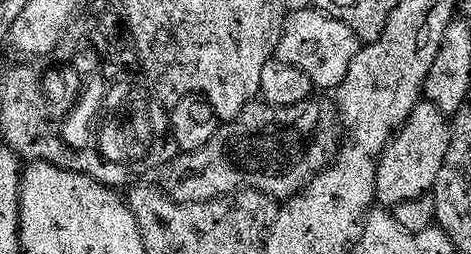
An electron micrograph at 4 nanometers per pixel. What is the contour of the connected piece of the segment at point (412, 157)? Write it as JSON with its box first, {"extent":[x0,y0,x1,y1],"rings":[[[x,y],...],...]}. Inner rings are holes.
{"extent":[375,100,449,208],"rings":[[[424,100],[418,101],[417,107],[407,116],[400,130],[390,138],[381,158],[377,162],[375,172],[375,198],[382,207],[391,208],[403,200],[411,200],[420,194],[430,193],[435,184],[435,176],[439,176],[439,168],[443,168],[443,156],[447,156],[449,143],[449,118],[435,104]]]}

